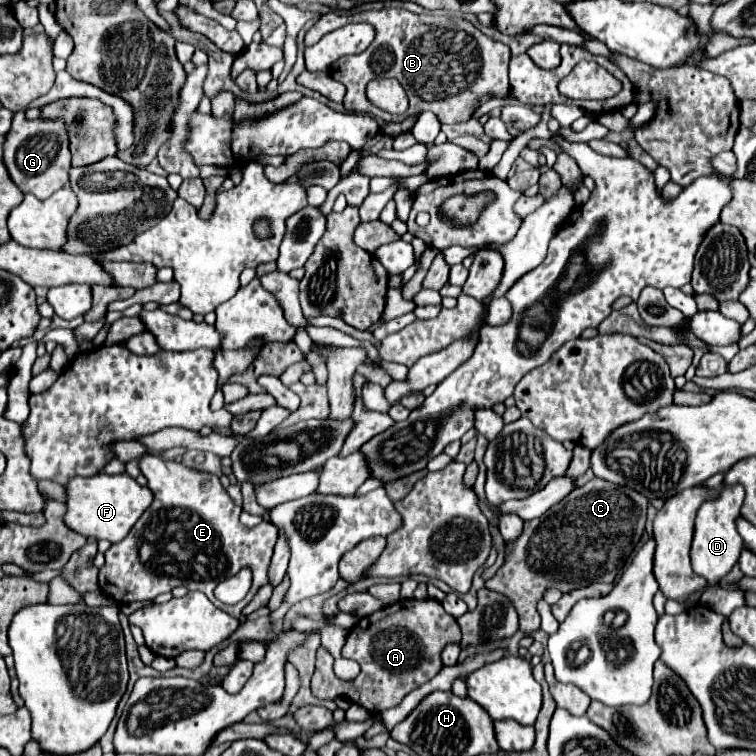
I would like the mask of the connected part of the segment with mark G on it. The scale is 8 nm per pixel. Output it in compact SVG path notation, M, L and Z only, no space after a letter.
M19 111L13 117L13 127L7 133L5 141L5 155L3 161L7 165L7 171L13 179L13 183L23 191L23 193L33 193L39 199L51 197L57 189L61 189L69 179L69 169L71 169L71 153L69 153L69 141L67 141L67 131L61 127L61 121L27 121L25 113Z

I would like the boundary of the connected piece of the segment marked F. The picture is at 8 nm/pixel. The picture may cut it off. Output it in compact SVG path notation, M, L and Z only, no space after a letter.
M97 473L93 477L73 477L65 485L67 493L67 513L63 517L65 525L75 533L85 537L93 537L97 541L107 539L109 543L123 541L141 513L153 503L153 495L147 487L141 487L127 473L121 475L105 475Z

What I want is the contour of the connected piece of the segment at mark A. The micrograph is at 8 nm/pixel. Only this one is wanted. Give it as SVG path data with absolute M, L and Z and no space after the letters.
M401 599L393 605L383 607L381 611L375 611L369 617L359 619L357 625L349 631L341 655L361 665L361 673L355 679L339 679L333 673L331 653L319 647L317 669L311 681L313 695L319 699L345 697L365 707L369 713L397 707L407 693L421 687L441 671L441 649L447 643L457 643L459 639L461 631L457 627L457 621L449 613L445 613L439 601Z

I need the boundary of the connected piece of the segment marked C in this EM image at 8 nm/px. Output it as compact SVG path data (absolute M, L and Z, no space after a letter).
M595 477L583 487L573 489L543 517L525 523L523 535L505 547L505 563L489 579L487 587L509 597L519 615L519 629L531 633L539 629L535 605L545 589L555 587L567 593L591 585L601 575L603 583L611 583L623 571L641 541L645 517L647 499L641 493Z

